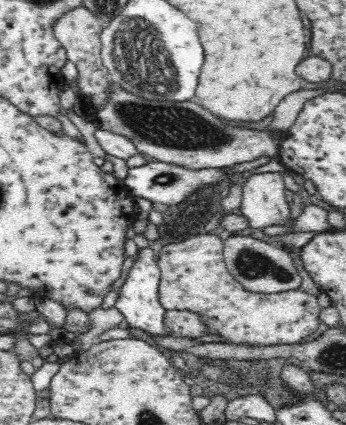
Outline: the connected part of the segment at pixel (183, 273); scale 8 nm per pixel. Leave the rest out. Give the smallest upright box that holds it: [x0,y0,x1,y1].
[157,233,321,345]

